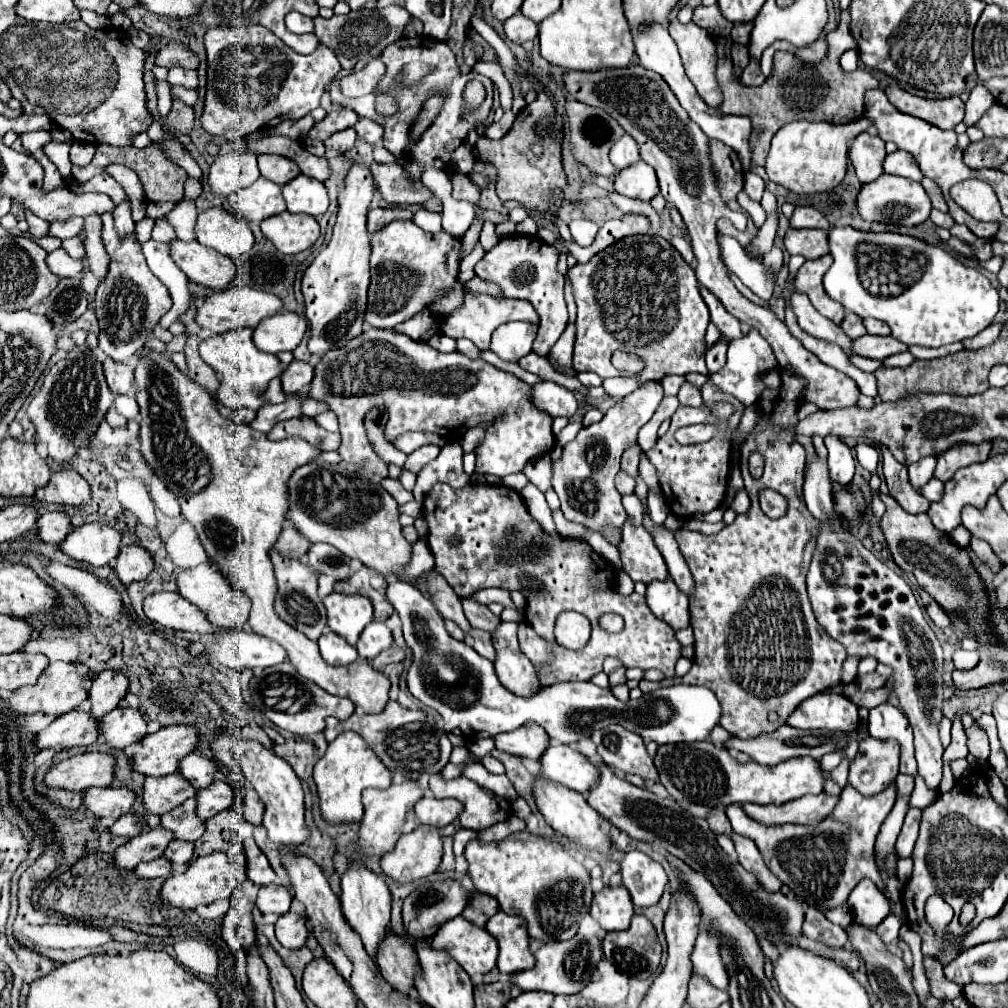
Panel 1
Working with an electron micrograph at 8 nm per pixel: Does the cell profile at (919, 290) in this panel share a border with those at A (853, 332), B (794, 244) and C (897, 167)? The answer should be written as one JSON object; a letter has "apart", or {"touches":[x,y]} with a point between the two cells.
{"A":{"touches":[855,313]},"B":{"touches":[828,241]},"C":"apart"}

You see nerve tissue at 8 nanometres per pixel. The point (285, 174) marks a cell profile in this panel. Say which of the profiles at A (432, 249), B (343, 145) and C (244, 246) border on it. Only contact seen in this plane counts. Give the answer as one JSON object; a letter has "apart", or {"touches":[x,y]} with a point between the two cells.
{"A":"apart","B":"apart","C":"apart"}

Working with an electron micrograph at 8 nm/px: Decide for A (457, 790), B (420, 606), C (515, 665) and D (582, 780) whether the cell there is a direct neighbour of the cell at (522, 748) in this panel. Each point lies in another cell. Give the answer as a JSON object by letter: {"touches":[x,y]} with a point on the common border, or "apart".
{"A":"apart","B":{"touches":[524,724]},"C":"apart","D":{"touches":[543,750]}}

